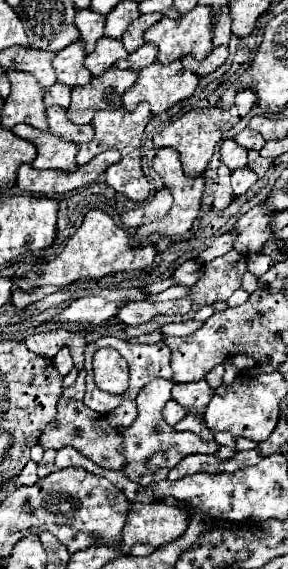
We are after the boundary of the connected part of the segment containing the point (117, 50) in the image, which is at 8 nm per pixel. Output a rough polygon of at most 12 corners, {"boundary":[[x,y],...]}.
{"boundary":[[102,37],[86,69],[98,77],[128,53],[120,39]]}

